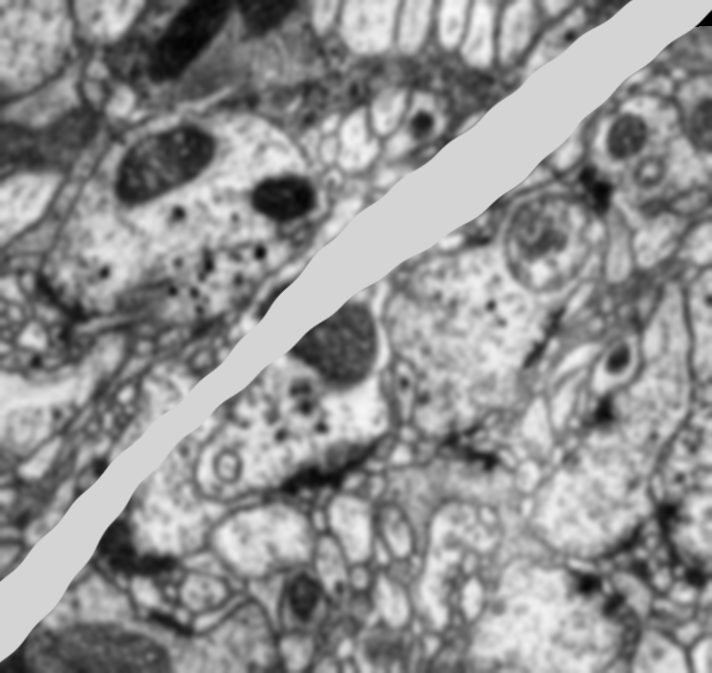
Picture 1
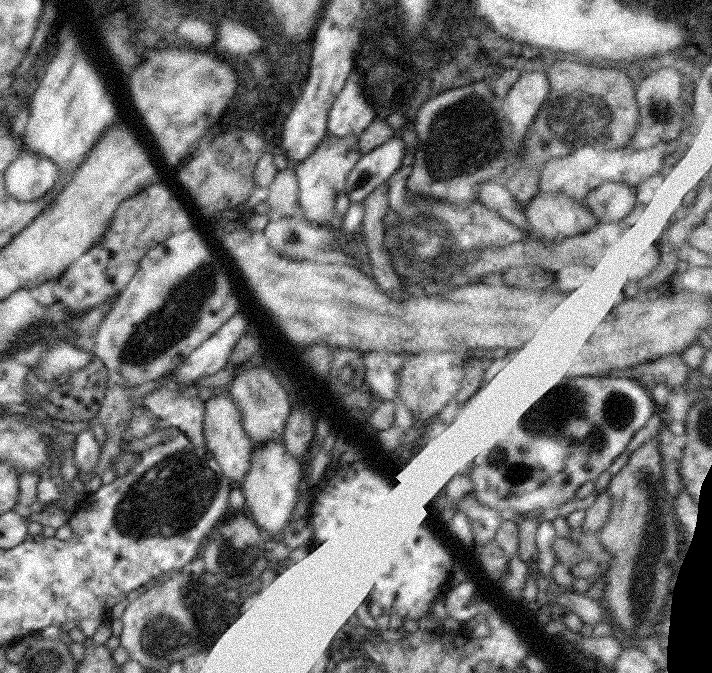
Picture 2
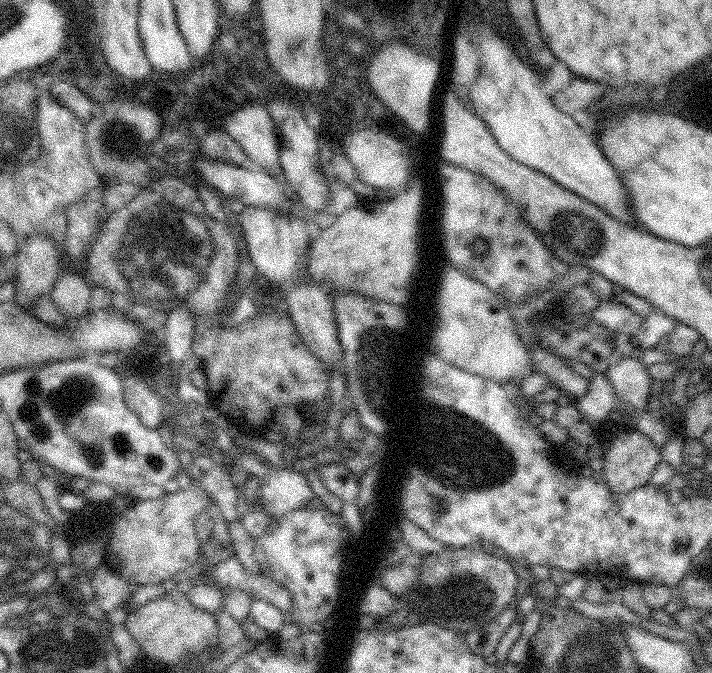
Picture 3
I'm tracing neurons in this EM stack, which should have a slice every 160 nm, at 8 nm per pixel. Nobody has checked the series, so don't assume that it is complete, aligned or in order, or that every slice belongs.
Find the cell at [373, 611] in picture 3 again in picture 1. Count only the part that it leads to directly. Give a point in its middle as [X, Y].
[297, 651]

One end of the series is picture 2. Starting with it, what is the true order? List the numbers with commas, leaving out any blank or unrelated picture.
2, 3, 1

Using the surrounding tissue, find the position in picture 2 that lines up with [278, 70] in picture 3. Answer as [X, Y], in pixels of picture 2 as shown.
[307, 83]

